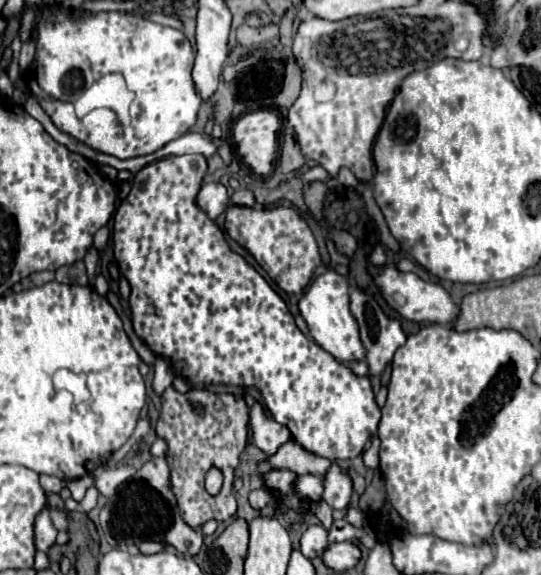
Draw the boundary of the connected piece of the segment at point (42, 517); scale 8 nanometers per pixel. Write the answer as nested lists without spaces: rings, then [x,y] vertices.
[[[44,509],[38,517],[36,517],[34,524],[34,537],[35,546],[38,551],[47,552],[51,546],[54,545],[54,539],[56,539],[56,529],[52,527],[50,523],[50,517],[48,517],[48,509]]]

